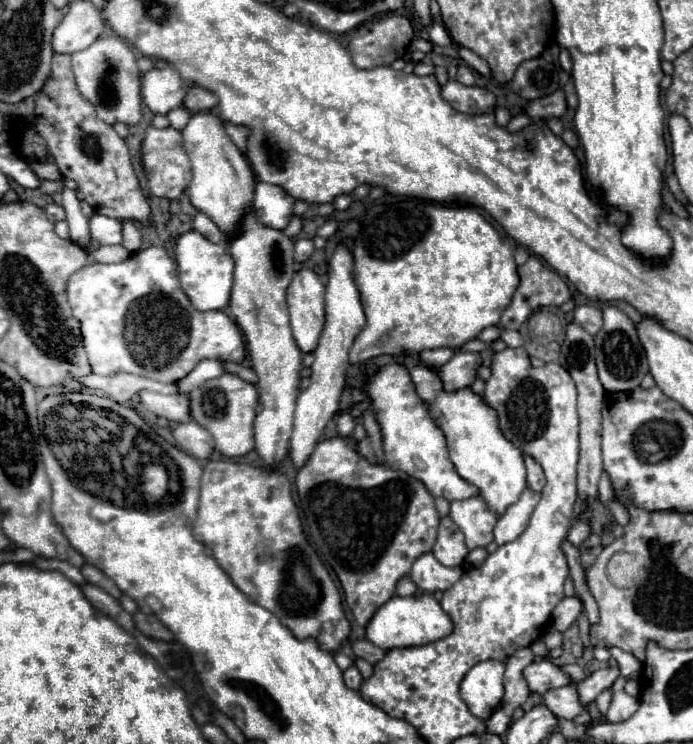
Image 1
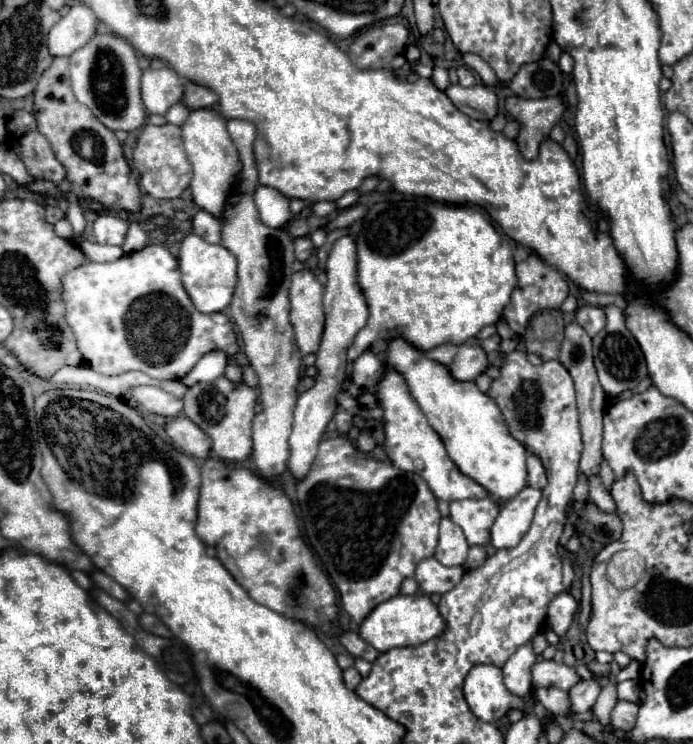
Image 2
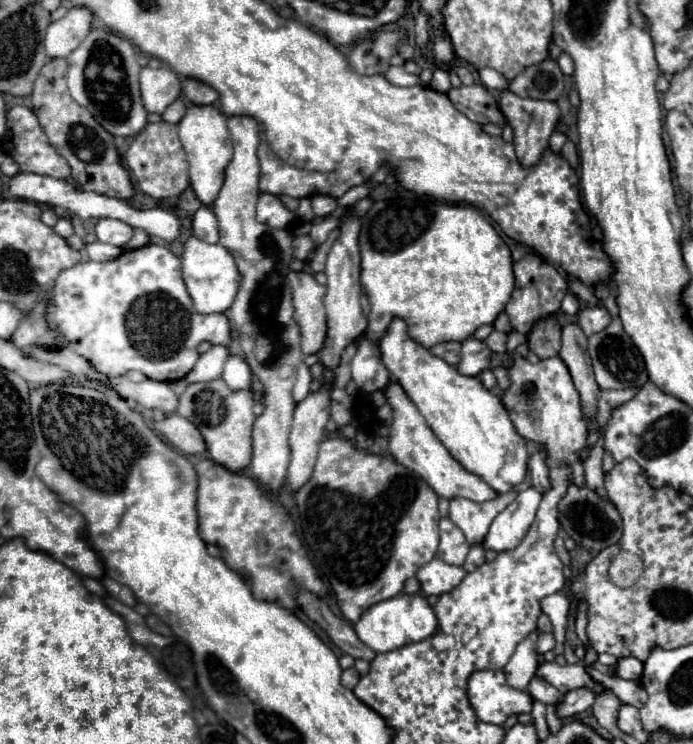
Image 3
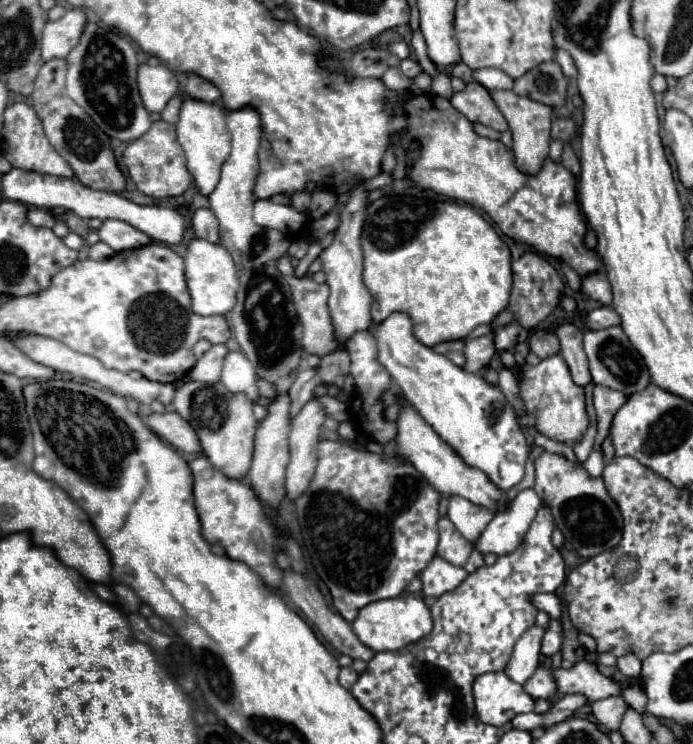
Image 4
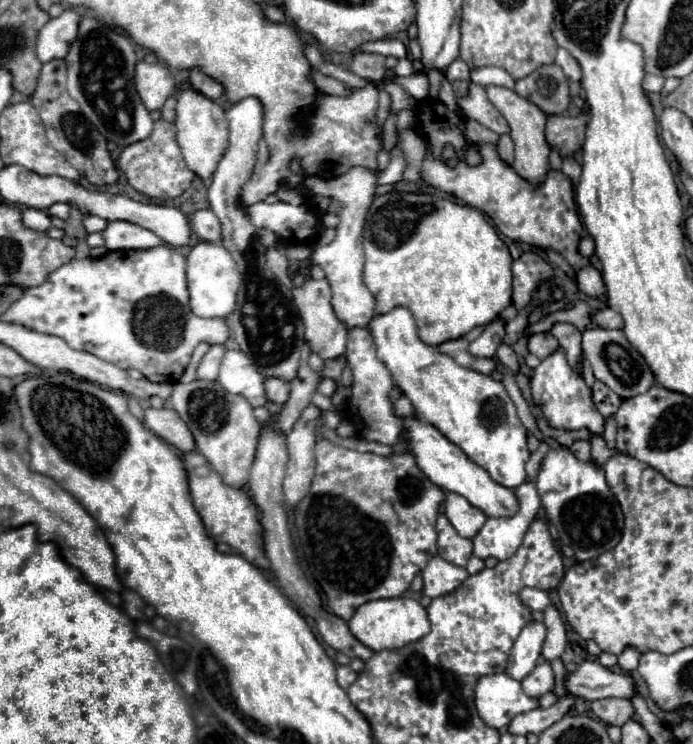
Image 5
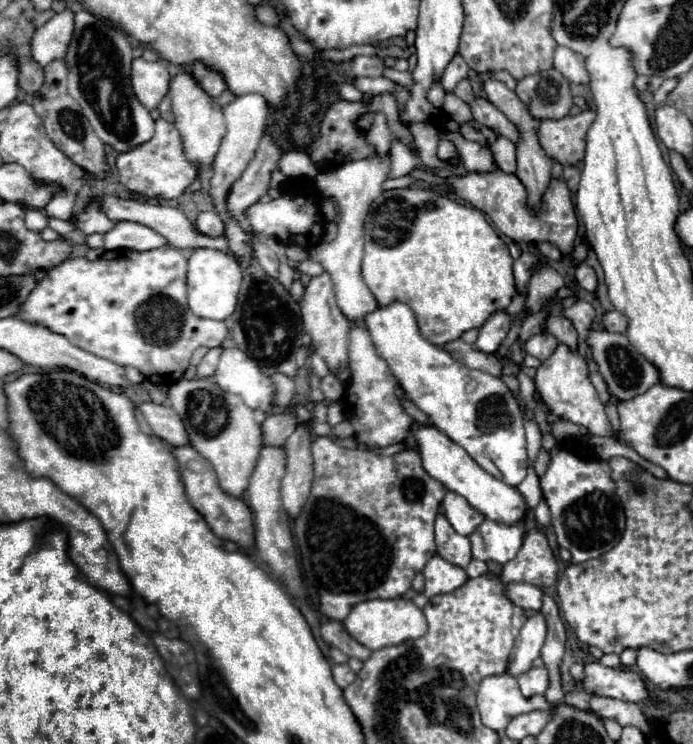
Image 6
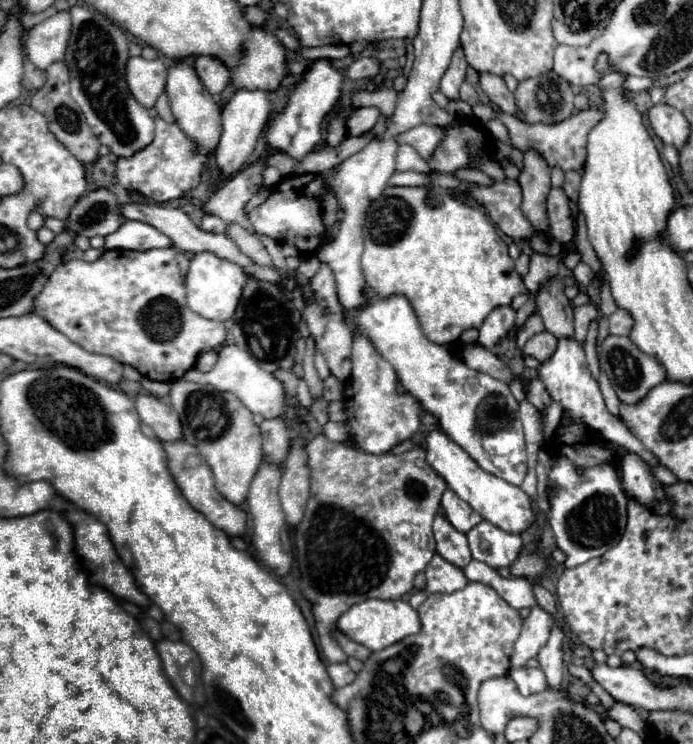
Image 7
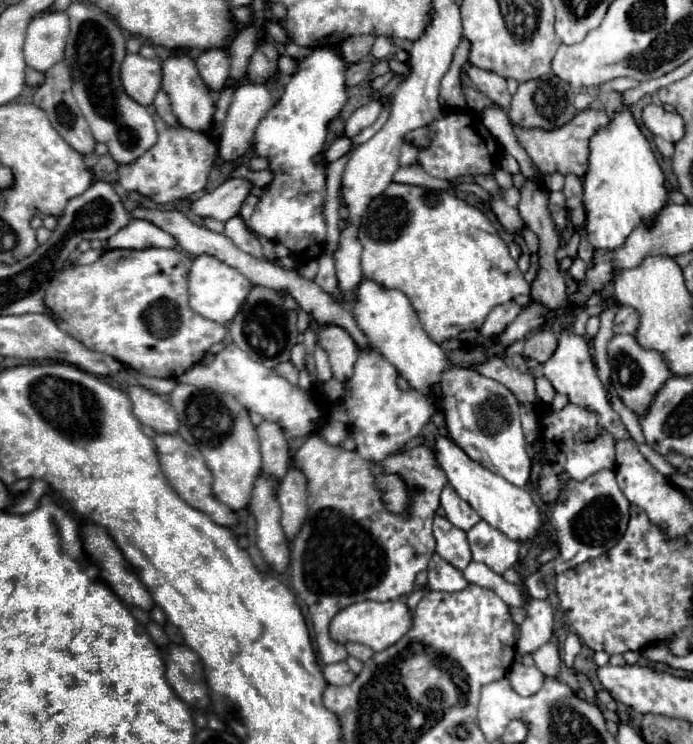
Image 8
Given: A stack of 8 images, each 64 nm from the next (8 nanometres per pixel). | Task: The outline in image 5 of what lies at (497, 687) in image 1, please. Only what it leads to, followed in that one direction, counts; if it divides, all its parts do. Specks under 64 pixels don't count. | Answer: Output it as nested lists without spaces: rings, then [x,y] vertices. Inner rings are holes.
[[[488,674],[476,684],[476,708],[480,718],[492,728],[504,728],[522,712],[538,708],[538,700],[524,694],[518,680],[508,674]]]

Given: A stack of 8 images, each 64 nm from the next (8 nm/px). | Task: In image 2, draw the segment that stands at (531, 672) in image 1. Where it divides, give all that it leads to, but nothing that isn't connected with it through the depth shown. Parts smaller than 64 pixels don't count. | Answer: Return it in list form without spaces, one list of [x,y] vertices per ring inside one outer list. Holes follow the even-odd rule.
[[[540,660],[532,666],[532,686],[534,688],[560,688],[570,690],[578,682],[578,674],[574,668],[558,664],[554,660]]]

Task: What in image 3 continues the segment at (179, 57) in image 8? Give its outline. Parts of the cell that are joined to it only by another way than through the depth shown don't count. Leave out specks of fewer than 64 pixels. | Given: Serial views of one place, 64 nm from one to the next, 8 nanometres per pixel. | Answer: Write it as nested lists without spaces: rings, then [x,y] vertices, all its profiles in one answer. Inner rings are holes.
[[[190,106],[186,116],[180,120],[178,128],[180,142],[190,162],[190,184],[194,188],[194,194],[204,206],[212,206],[224,184],[224,170],[234,154],[232,140],[226,128],[226,116],[214,106]]]

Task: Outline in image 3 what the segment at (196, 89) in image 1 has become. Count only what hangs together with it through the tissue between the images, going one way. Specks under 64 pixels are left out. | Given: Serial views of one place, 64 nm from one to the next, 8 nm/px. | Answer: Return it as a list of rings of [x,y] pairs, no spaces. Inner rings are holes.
[[[186,80],[182,92],[184,92],[184,100],[196,106],[208,106],[218,100],[218,92],[212,86],[202,84],[198,80]]]

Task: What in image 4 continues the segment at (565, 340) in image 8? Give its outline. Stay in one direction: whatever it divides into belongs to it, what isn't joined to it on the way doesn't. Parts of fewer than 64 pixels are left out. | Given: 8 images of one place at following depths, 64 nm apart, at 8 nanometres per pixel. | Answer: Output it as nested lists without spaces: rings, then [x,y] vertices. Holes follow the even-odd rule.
[[[560,354],[540,360],[540,364],[524,364],[518,372],[518,396],[524,404],[524,414],[518,418],[522,428],[536,428],[540,434],[564,442],[578,444],[588,428],[586,416],[586,396],[580,386],[574,384],[570,370]]]

